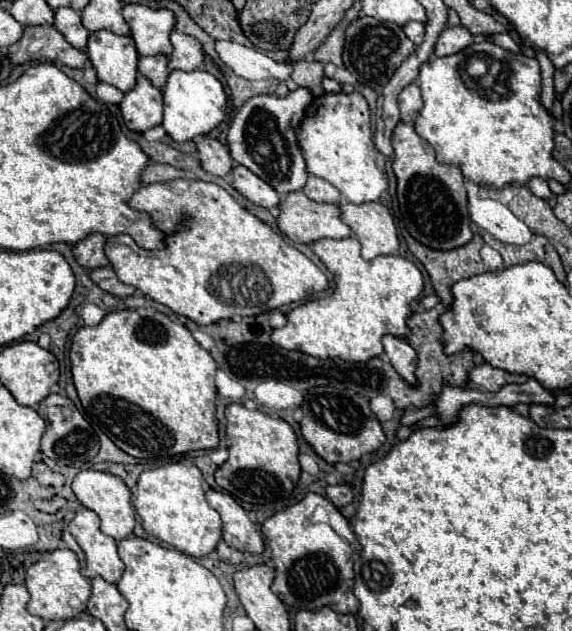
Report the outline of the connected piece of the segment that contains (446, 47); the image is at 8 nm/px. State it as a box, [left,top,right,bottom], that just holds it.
[434,26,474,56]

